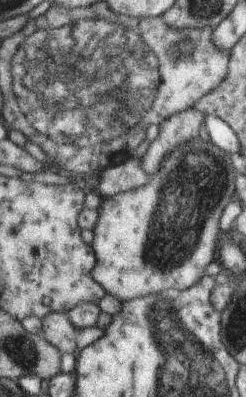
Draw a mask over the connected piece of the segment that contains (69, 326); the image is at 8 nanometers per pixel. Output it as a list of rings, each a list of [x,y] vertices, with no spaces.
[[[54,312],[44,318],[44,334],[49,342],[58,346],[63,353],[77,352],[79,329],[68,313]]]

